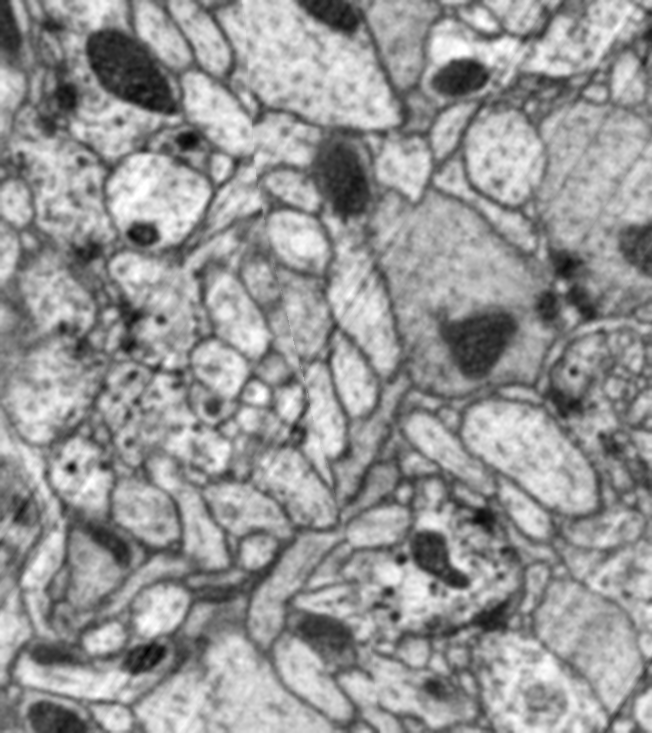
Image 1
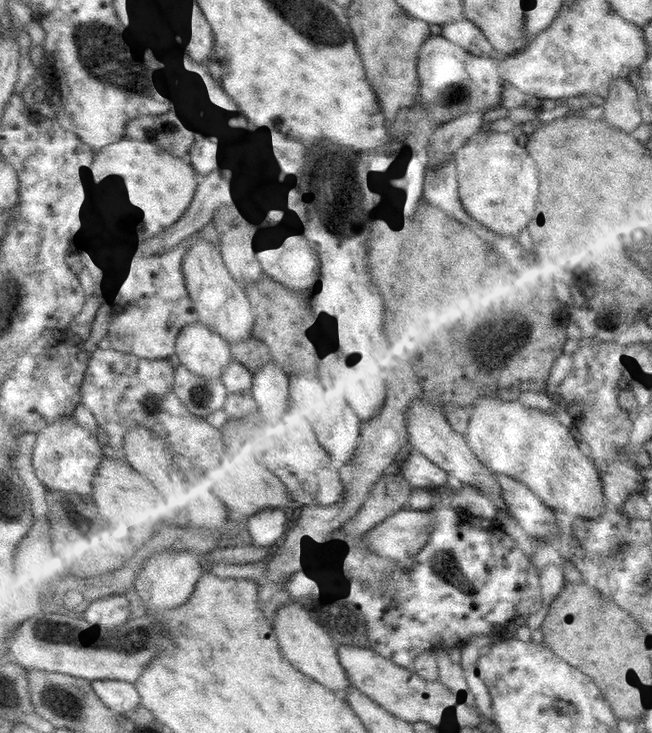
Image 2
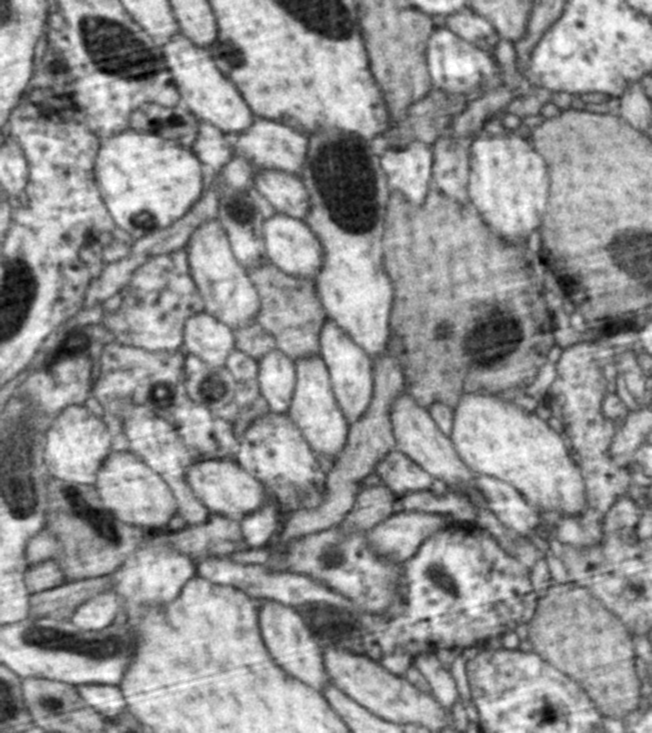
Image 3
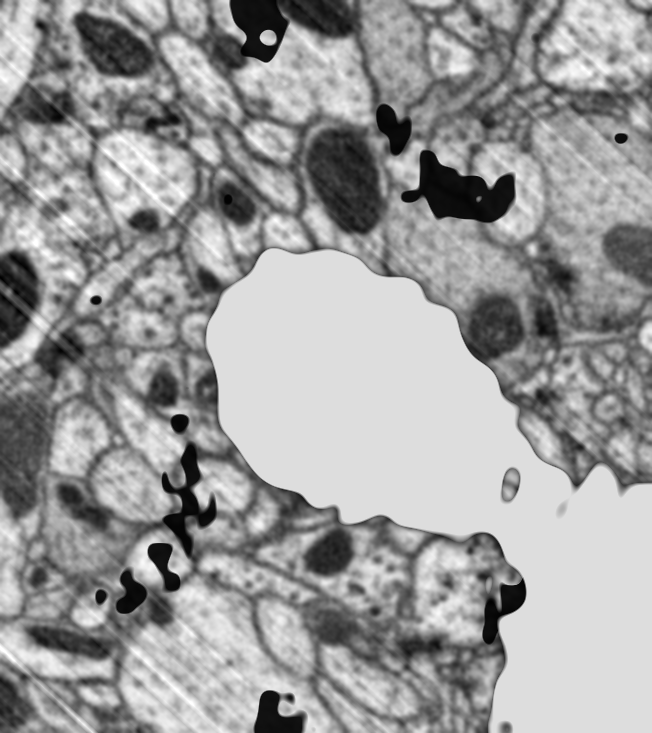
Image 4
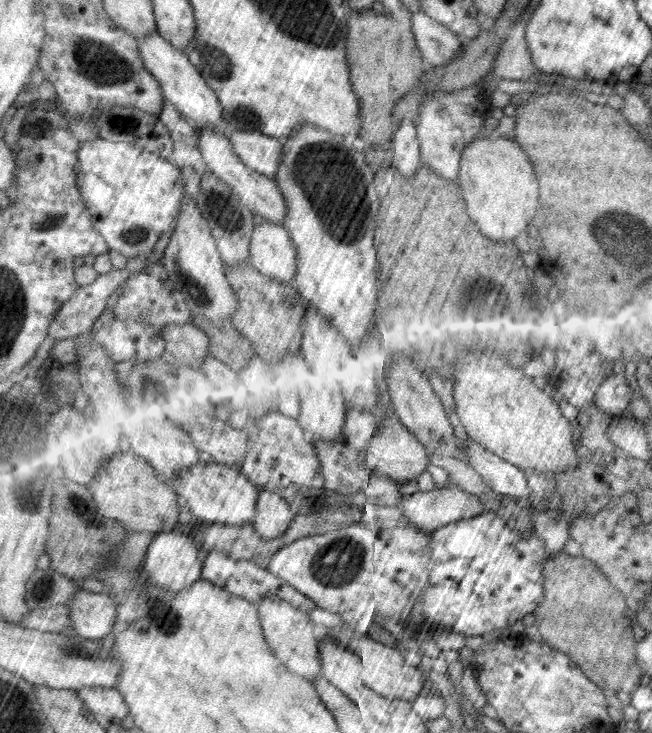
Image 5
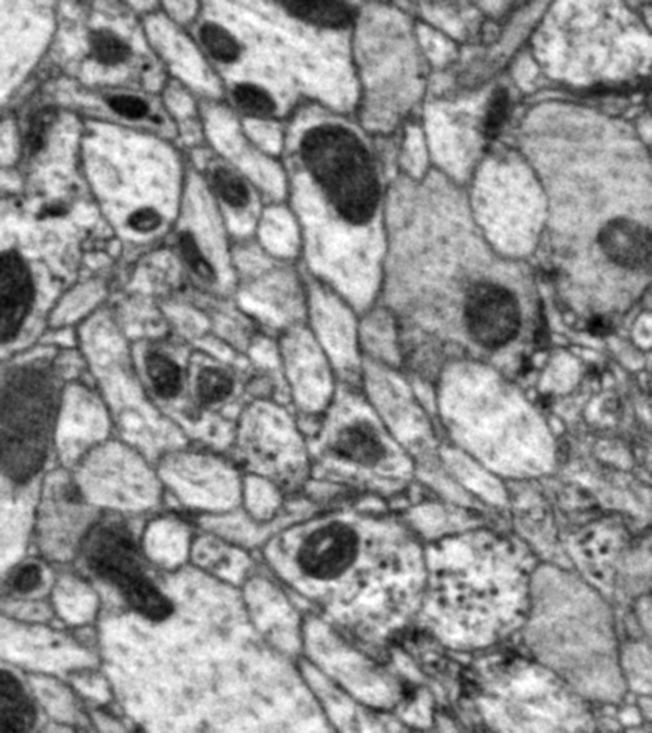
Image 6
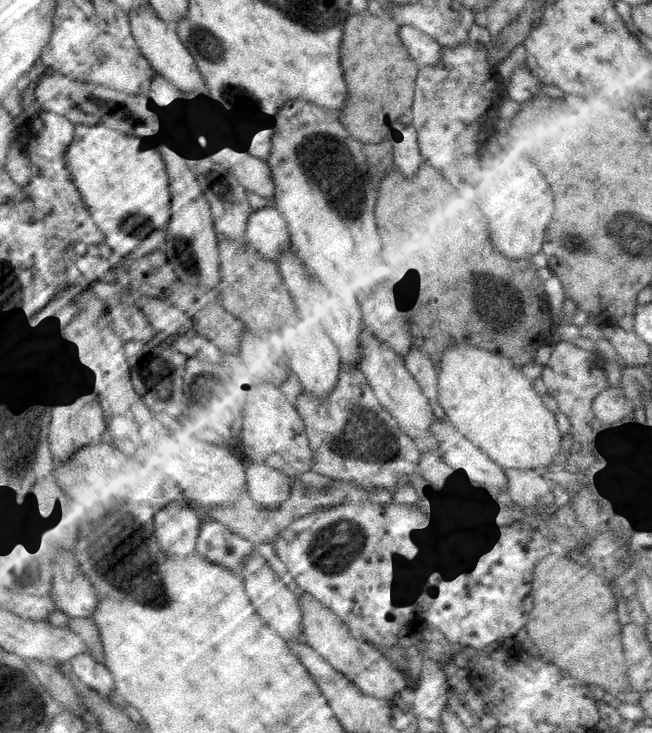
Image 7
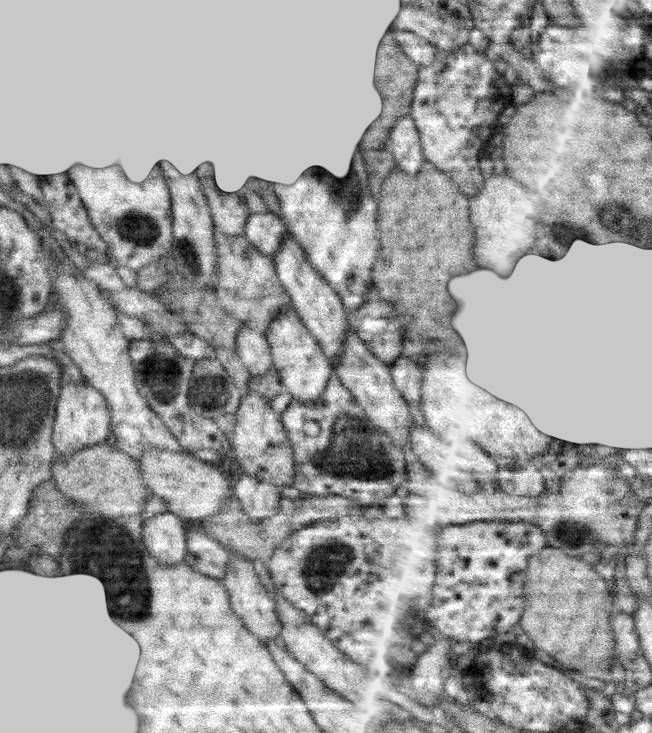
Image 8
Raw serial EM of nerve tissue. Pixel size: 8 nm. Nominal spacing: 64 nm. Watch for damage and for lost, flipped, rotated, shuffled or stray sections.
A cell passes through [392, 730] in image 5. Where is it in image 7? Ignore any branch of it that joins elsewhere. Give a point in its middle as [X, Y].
[375, 719]

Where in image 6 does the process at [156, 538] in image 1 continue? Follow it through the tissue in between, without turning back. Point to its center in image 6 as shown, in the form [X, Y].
[114, 476]

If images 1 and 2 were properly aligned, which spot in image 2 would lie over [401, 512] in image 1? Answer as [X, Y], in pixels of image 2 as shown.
[414, 522]

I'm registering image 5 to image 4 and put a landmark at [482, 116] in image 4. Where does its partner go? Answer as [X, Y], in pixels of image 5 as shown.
[473, 105]

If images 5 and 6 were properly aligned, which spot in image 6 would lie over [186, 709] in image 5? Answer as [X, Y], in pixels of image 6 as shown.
[177, 698]

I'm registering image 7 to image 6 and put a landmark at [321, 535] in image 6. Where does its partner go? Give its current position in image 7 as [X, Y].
[328, 529]

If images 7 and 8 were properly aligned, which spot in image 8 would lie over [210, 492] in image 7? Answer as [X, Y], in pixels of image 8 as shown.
[199, 509]

